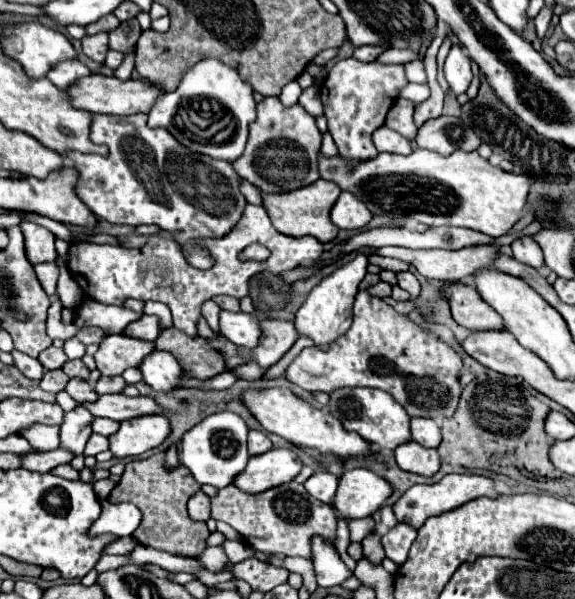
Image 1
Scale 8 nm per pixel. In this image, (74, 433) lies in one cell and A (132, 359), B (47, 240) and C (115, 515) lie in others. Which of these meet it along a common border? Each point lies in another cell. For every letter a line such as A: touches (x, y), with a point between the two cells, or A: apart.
A: apart
B: apart
C: apart

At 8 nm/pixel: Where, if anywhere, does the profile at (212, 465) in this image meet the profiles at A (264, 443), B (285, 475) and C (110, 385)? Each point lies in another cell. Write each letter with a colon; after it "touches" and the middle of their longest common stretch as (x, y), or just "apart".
A: touches (247, 443)
B: touches (241, 472)
C: apart

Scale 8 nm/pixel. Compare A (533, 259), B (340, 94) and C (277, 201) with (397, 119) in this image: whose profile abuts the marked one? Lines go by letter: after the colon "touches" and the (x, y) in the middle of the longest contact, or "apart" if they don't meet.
A: apart
B: touches (388, 111)
C: apart

